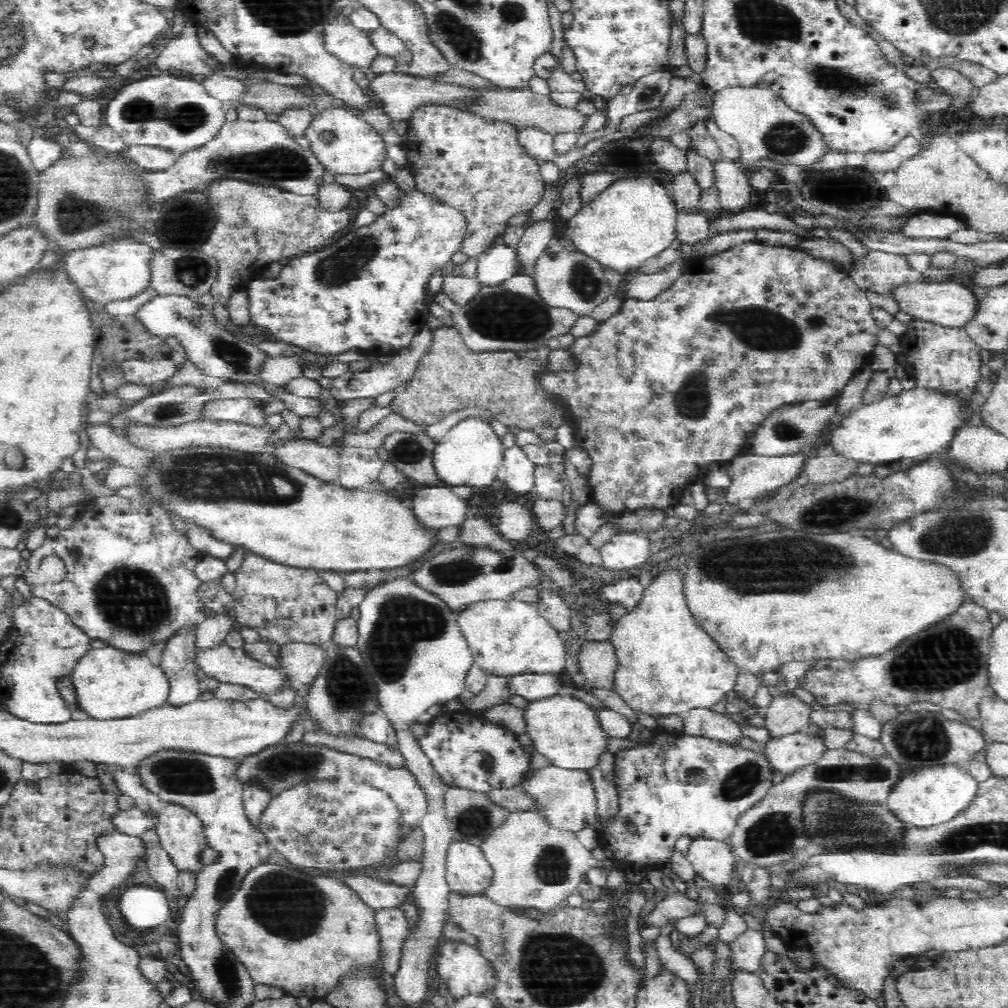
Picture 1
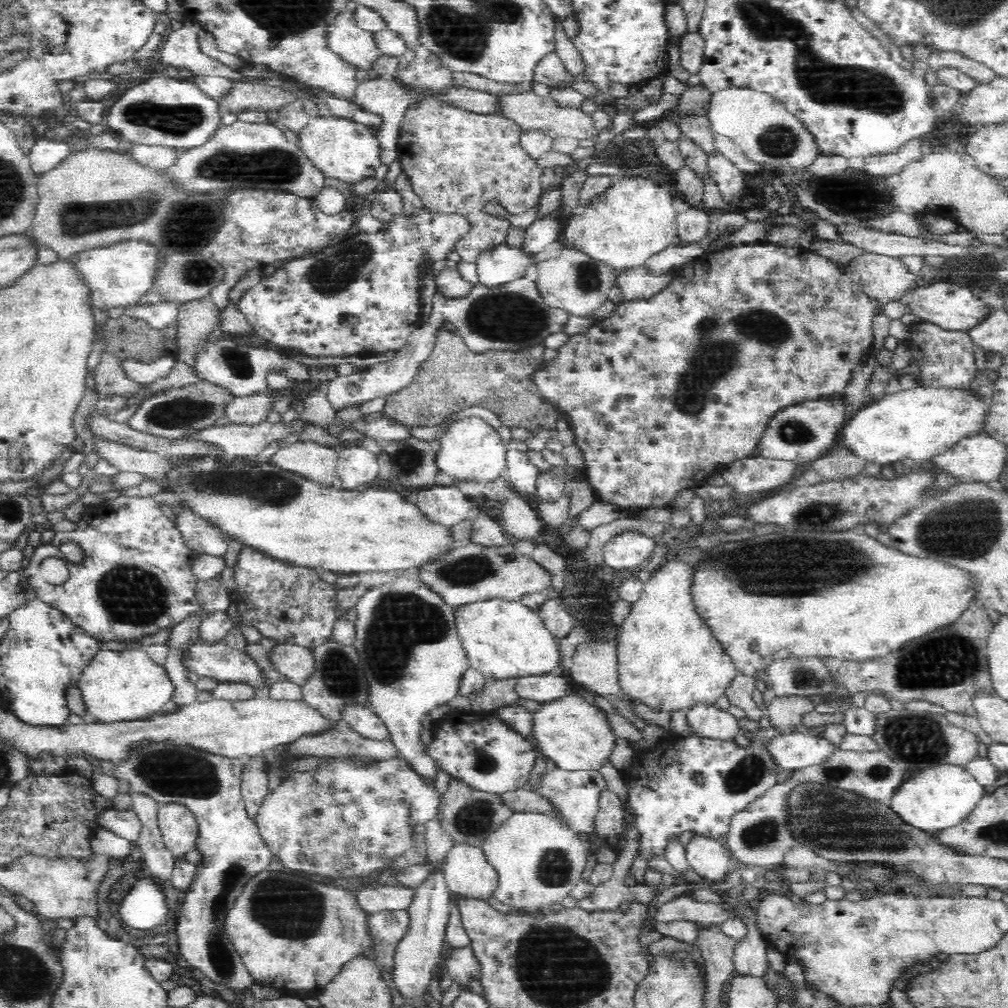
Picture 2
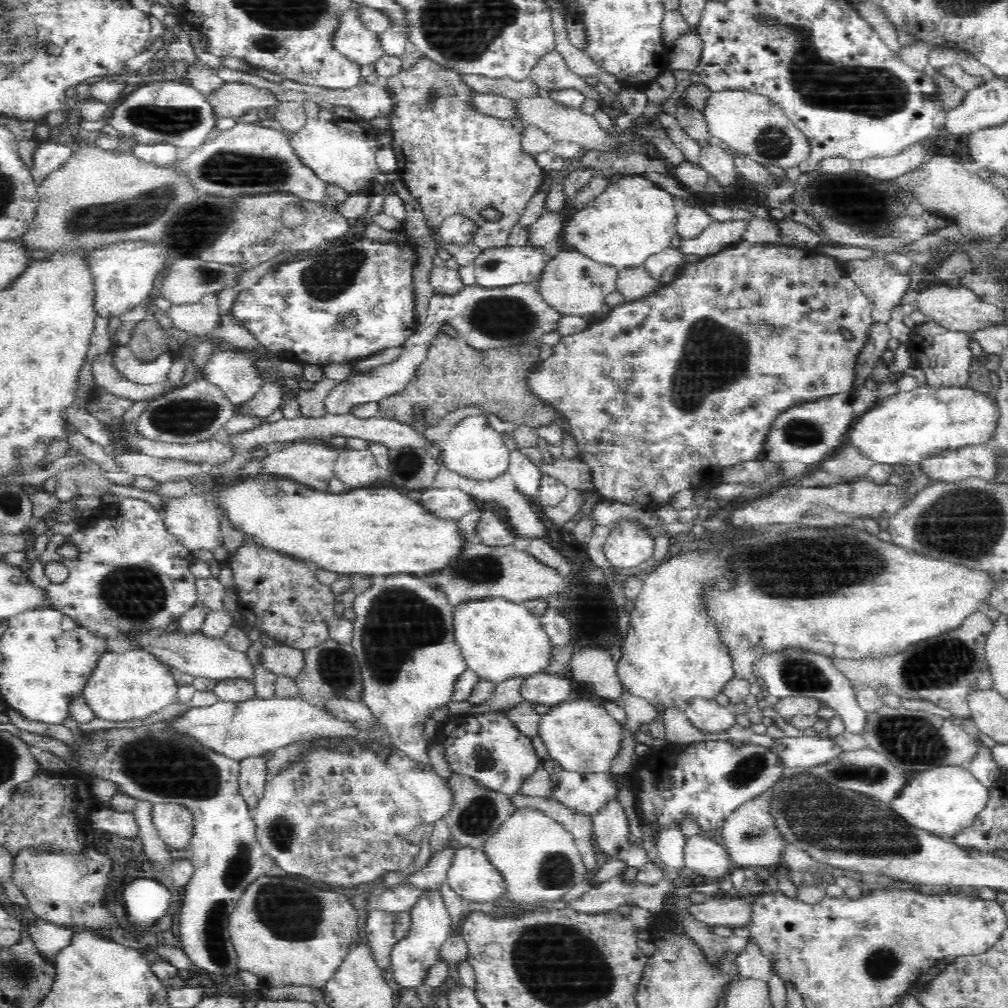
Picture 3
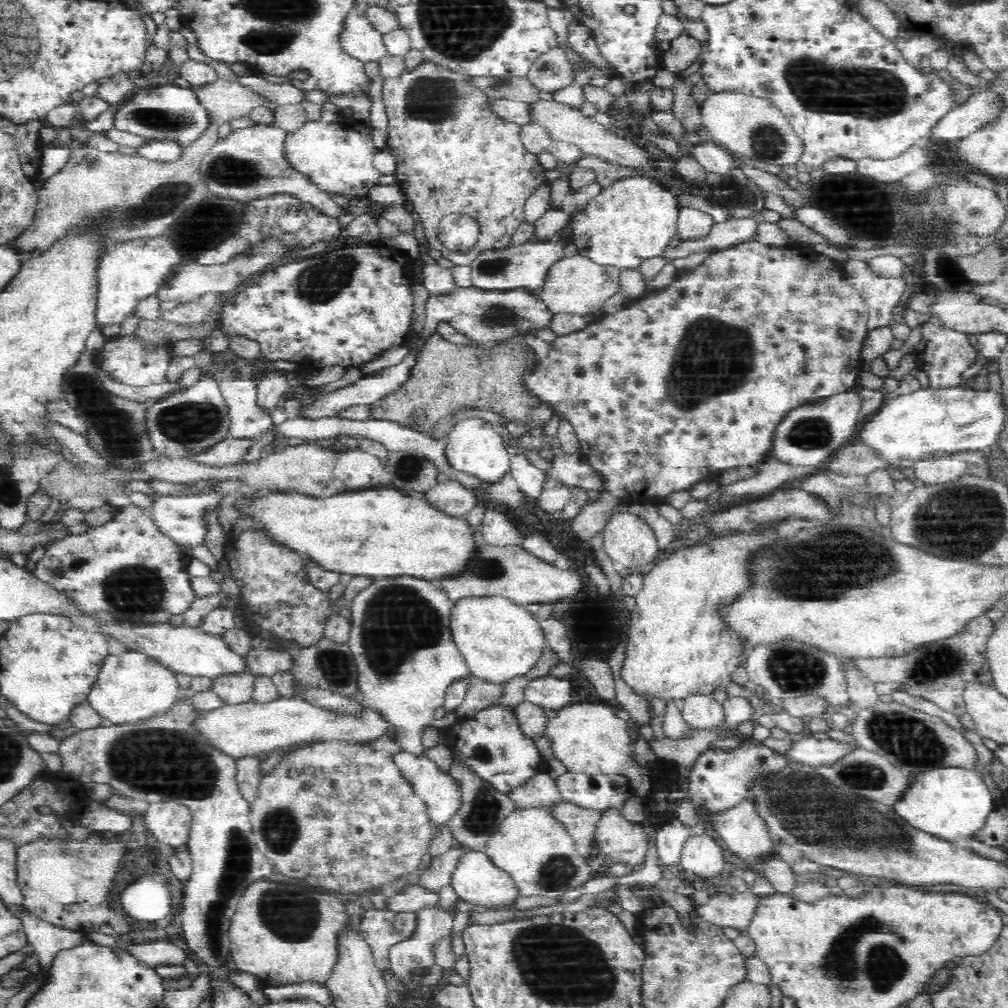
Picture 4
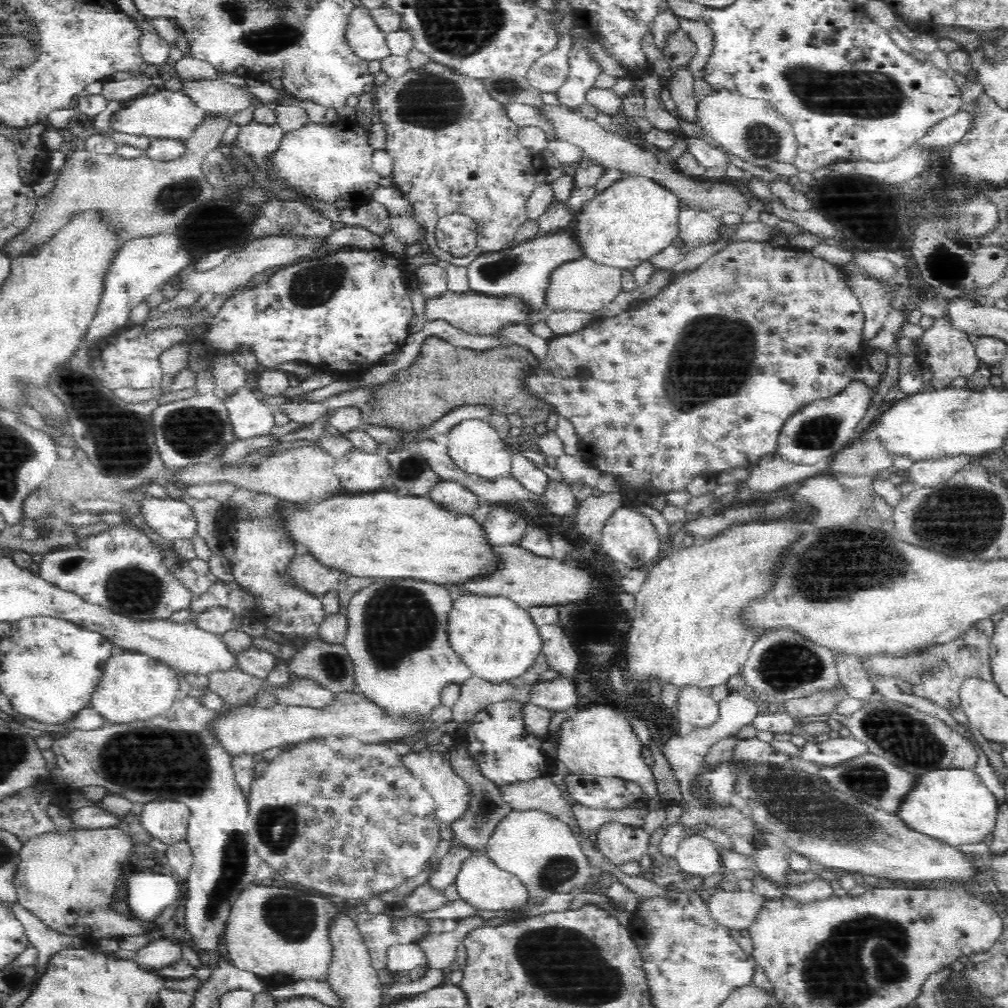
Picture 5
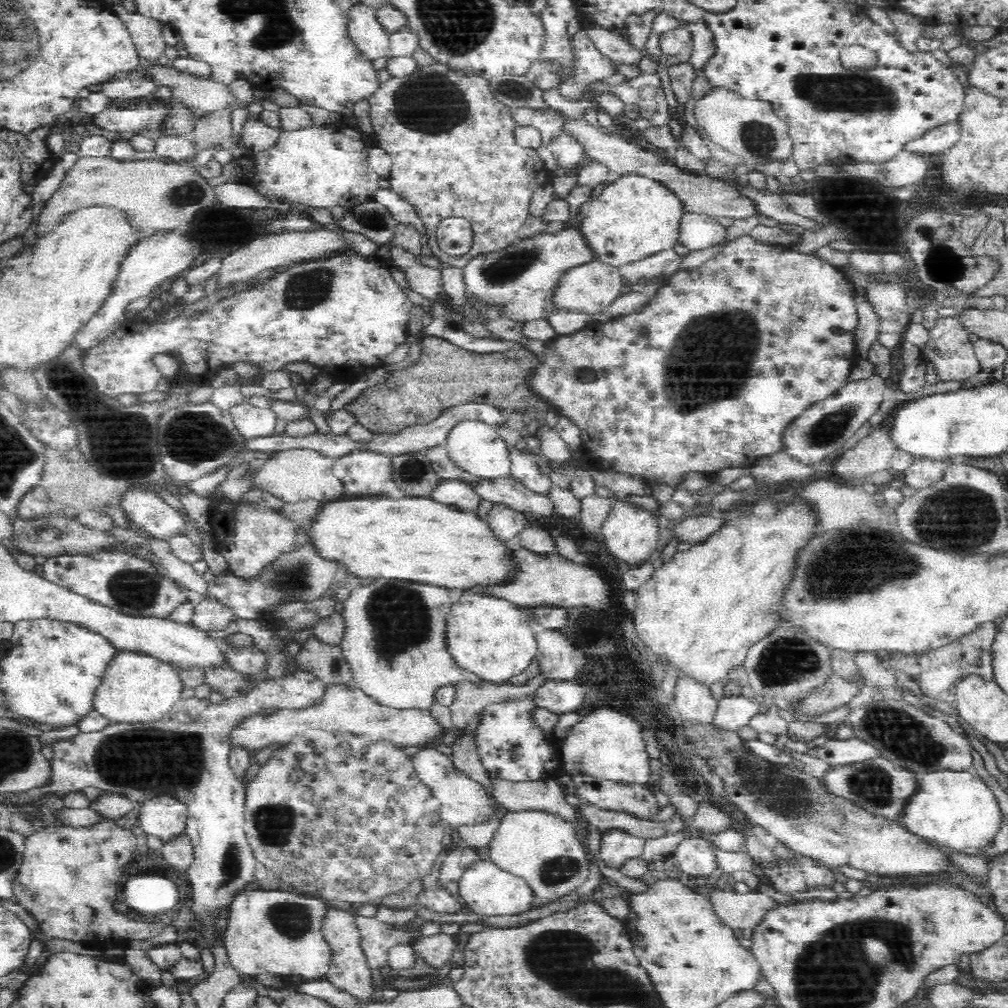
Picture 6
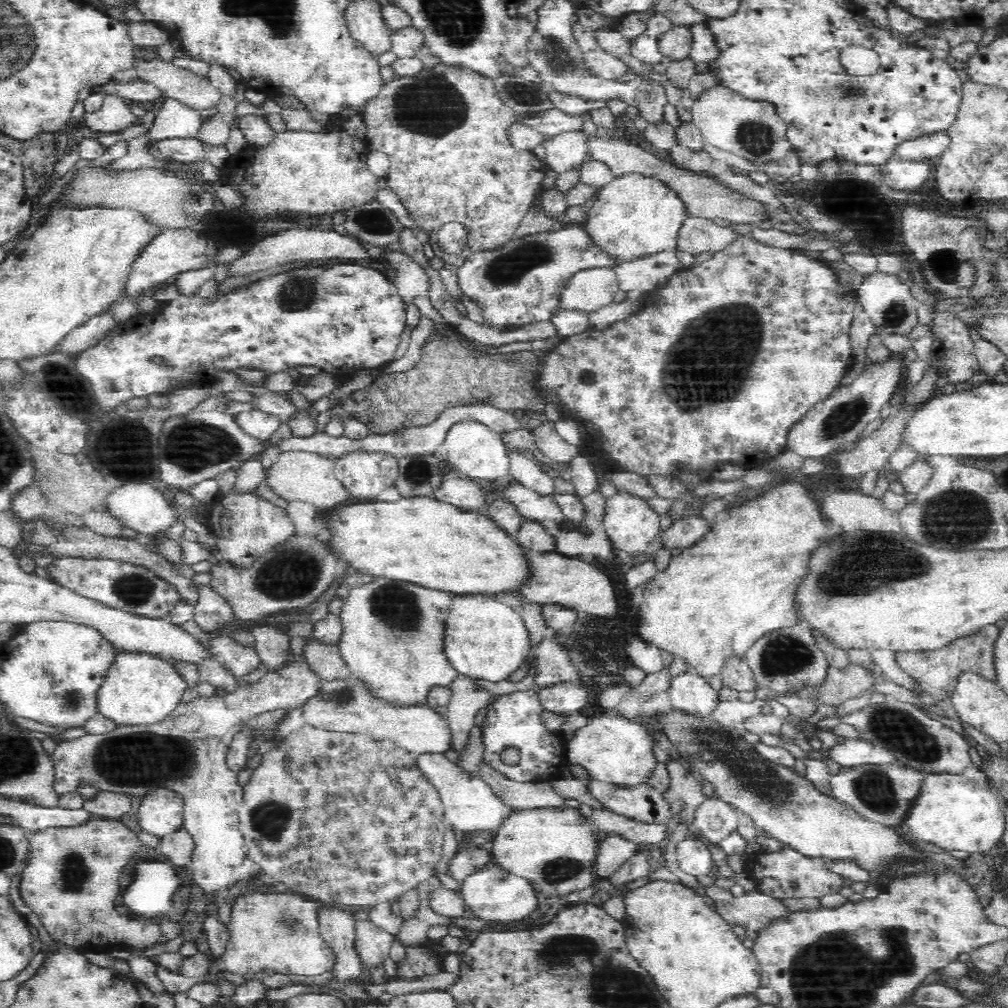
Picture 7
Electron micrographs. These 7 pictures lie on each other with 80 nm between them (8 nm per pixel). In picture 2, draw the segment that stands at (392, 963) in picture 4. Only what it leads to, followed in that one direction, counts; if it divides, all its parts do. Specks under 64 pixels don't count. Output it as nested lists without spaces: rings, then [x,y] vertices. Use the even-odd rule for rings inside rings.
[[[443,873],[432,875],[422,886],[416,889],[414,902],[407,912],[410,916],[408,932],[398,941],[394,950],[393,980],[400,994],[405,997],[422,997],[431,980],[431,973],[444,959],[443,949],[449,923],[451,908],[450,895]]]

